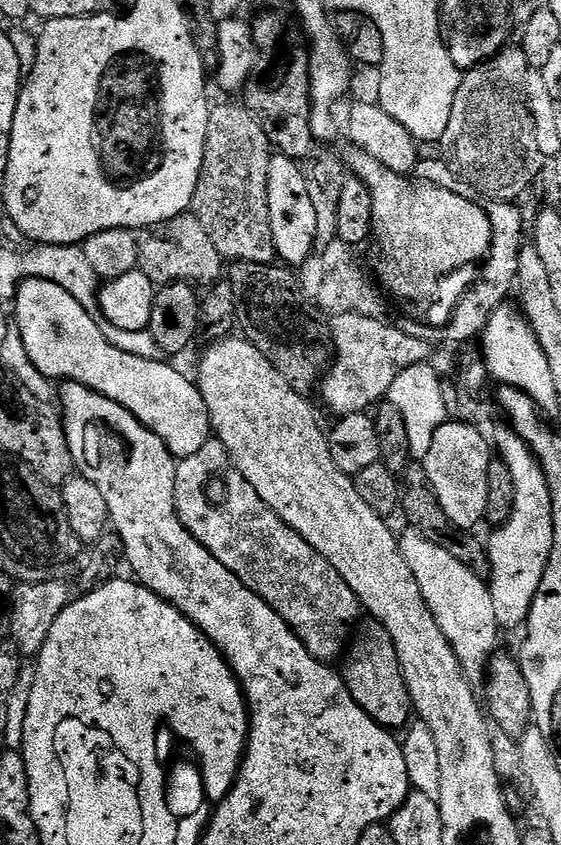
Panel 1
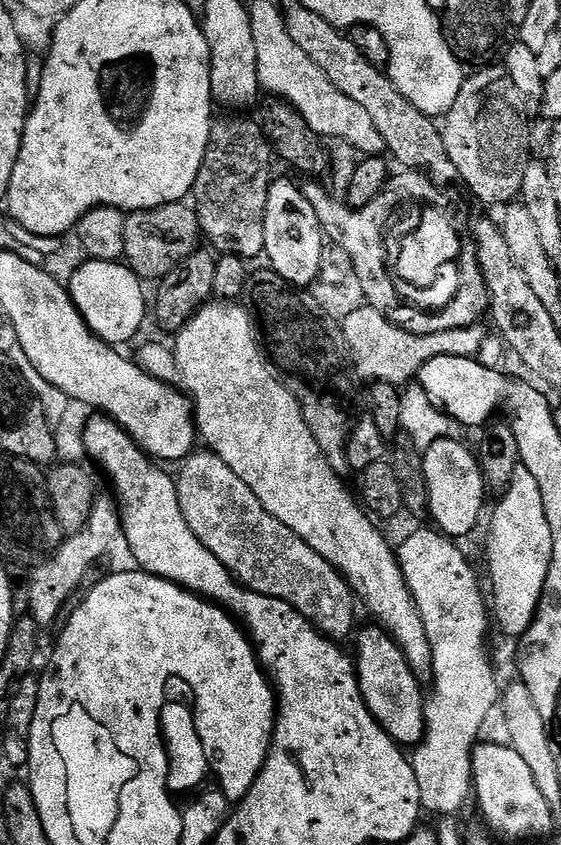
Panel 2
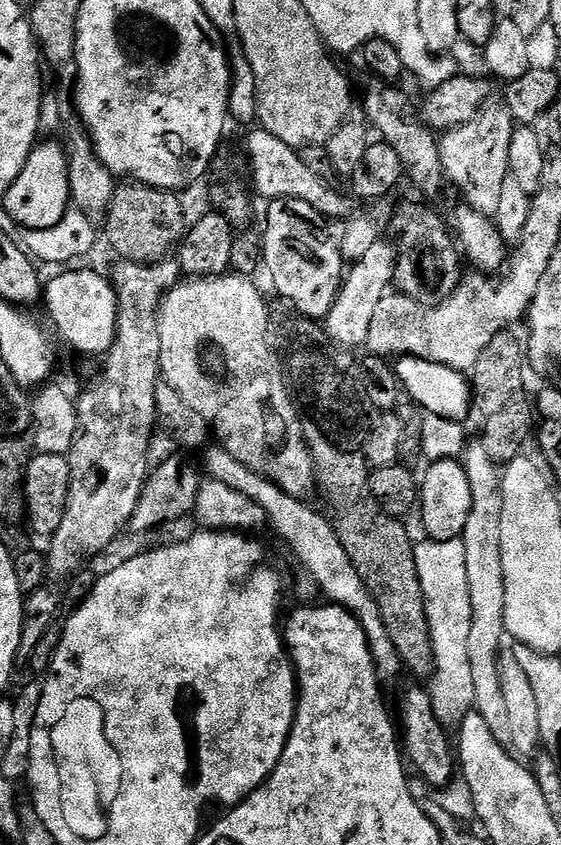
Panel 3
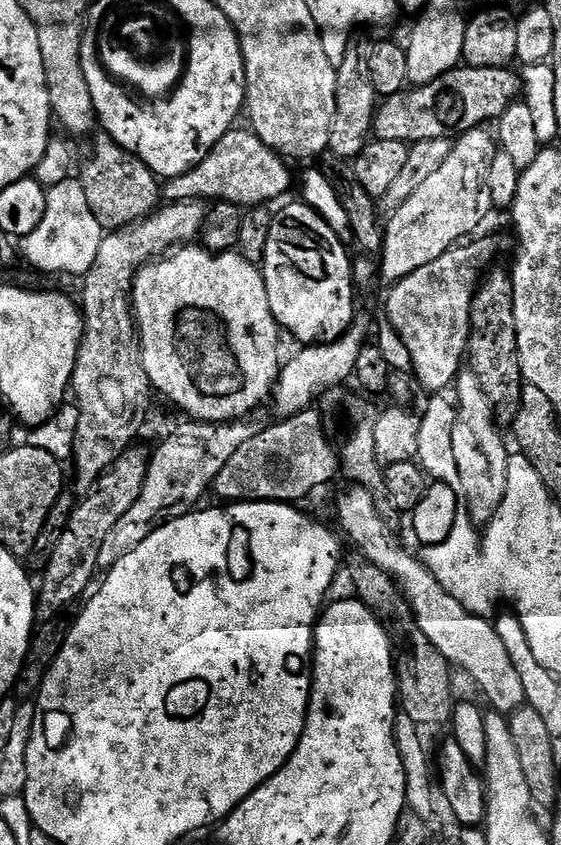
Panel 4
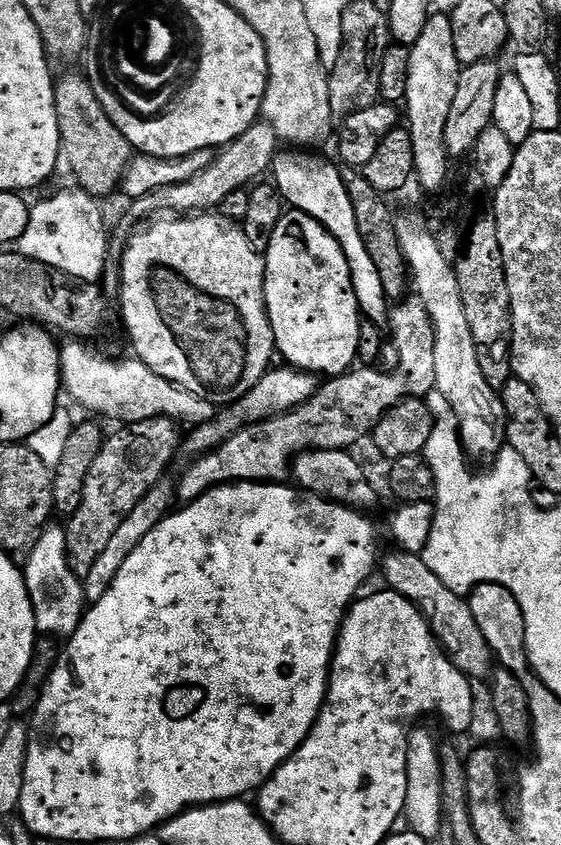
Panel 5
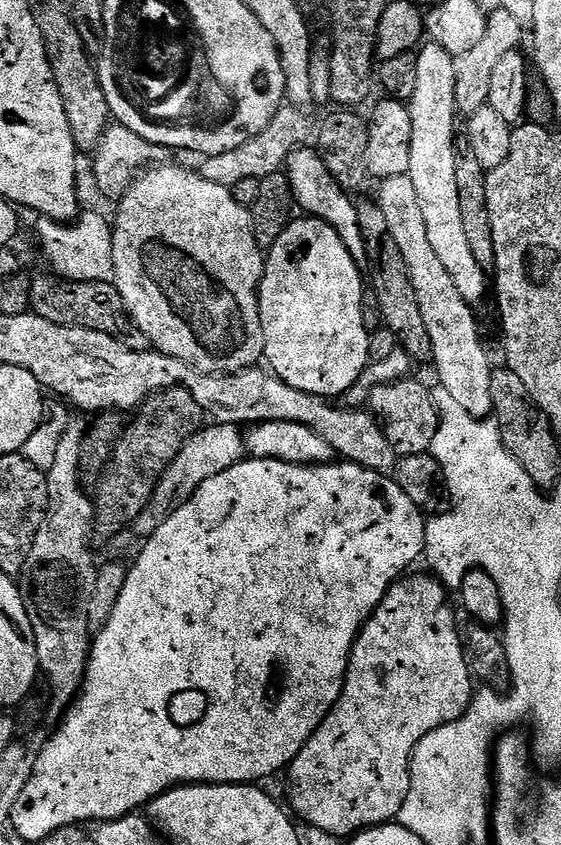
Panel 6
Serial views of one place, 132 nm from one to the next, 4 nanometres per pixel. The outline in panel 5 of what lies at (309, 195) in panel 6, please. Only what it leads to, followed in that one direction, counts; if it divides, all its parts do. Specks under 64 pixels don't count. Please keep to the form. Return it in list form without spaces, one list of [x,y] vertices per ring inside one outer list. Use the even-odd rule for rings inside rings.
[[[312,150],[277,151],[270,169],[271,183],[276,185],[285,205],[314,218],[336,239],[338,246],[342,246],[342,254],[346,254],[346,262],[350,266],[350,282],[354,286],[354,298],[360,307],[361,317],[383,325],[390,316],[390,301],[386,290],[382,290],[382,277],[366,251],[366,242],[362,242],[362,234],[358,234],[354,206],[350,206],[350,194],[346,194],[340,168],[335,163],[332,165],[326,157],[316,154]]]

